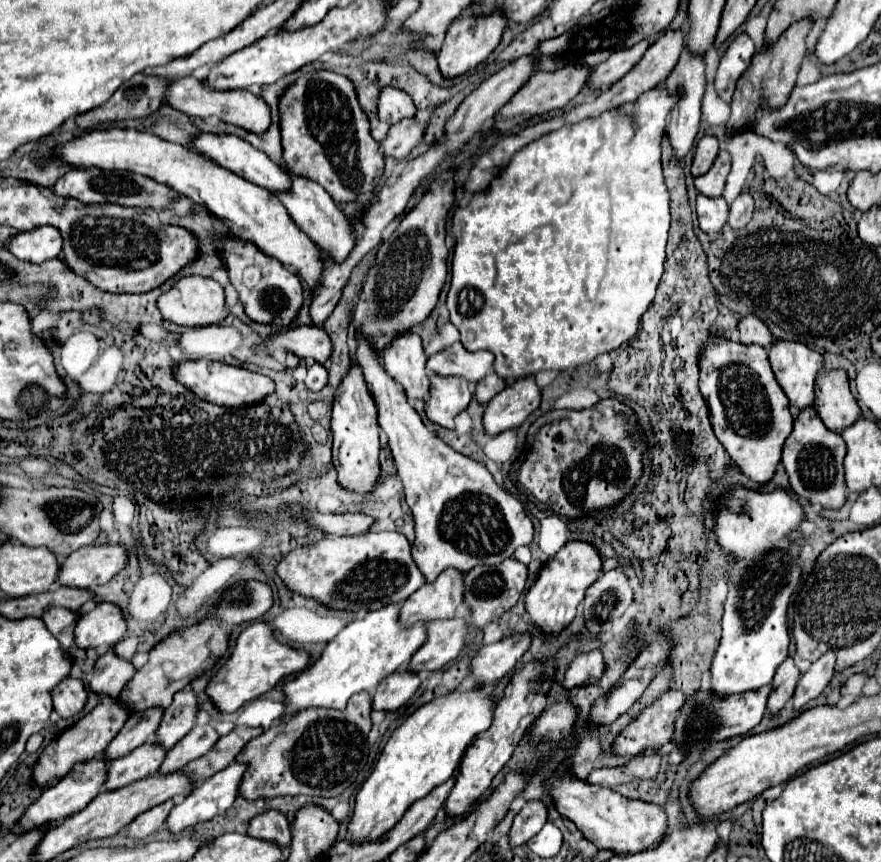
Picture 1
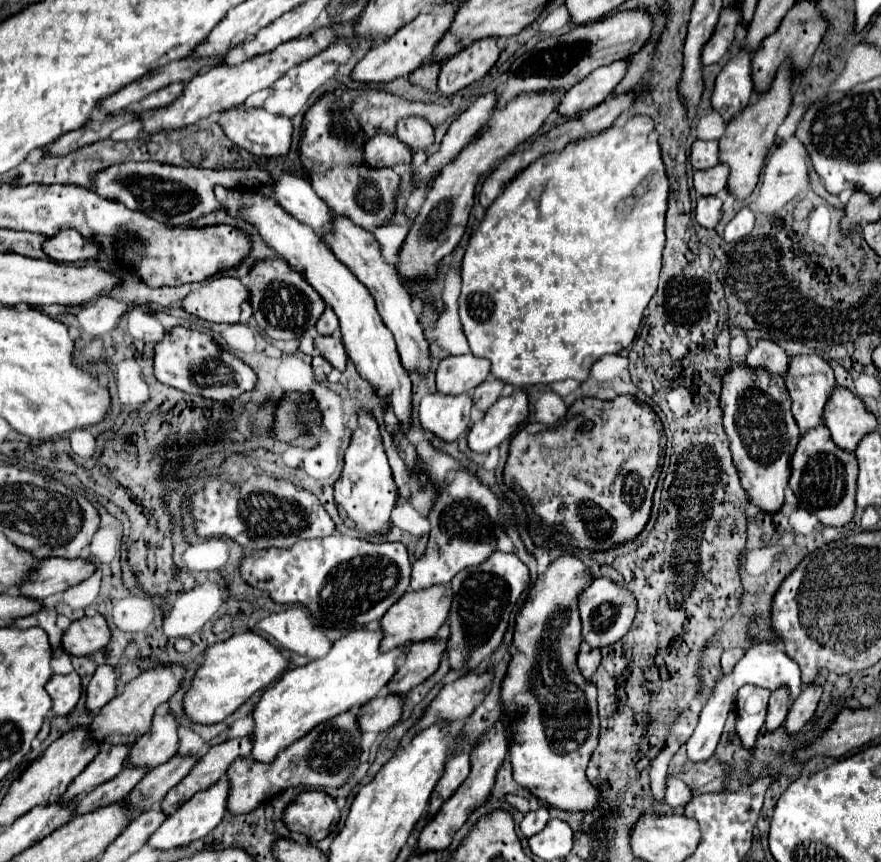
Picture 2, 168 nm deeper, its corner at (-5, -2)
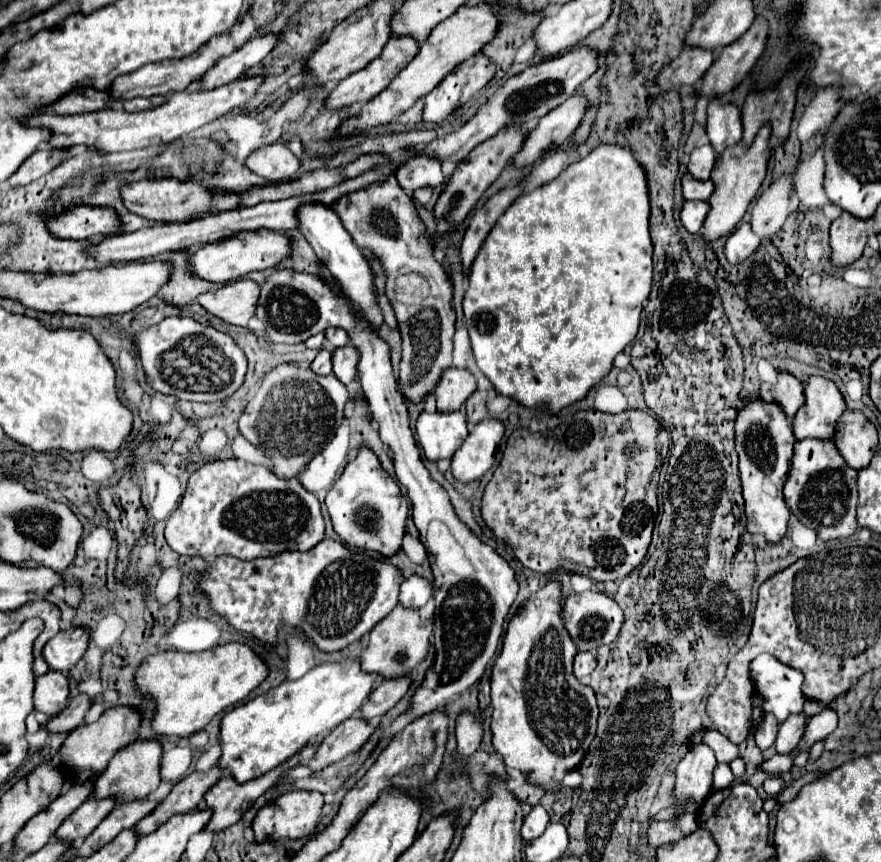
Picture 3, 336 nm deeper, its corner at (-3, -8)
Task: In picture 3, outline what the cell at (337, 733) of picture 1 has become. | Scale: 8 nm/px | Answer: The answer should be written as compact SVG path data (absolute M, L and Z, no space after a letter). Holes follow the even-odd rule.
M293 756L289 762L285 762L283 766L277 766L275 770L263 774L261 778L255 778L255 780L249 780L245 784L237 784L233 780L231 774L223 774L221 780L209 788L209 792L203 796L201 804L197 806L199 810L205 810L209 808L213 814L211 814L211 820L209 824L205 826L205 830L209 832L219 832L219 830L225 830L229 826L233 826L247 808L251 808L251 804L265 792L269 790L271 786L277 784L277 780L281 778L281 772L283 768L293 768L297 764L297 758Z

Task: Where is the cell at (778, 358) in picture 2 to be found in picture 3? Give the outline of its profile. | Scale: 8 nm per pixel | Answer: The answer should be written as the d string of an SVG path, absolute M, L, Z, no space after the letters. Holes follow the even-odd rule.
M779 372L777 384L763 384L761 386L761 400L765 402L775 402L781 406L787 418L793 418L797 410L805 404L805 394L803 394L803 384L787 374Z

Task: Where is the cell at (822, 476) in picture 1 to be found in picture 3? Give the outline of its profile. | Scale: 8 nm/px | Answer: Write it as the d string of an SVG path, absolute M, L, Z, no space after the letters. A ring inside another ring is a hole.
M799 440L795 444L793 464L783 492L787 492L789 510L801 524L813 528L819 540L849 538L857 530L857 472L845 464L833 440Z

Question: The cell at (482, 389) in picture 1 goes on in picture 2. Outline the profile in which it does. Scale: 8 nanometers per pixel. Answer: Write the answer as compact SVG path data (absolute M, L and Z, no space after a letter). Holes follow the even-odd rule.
M489 378L485 382L481 382L475 392L473 392L473 402L479 410L487 410L489 406L493 406L493 402L497 402L497 398L501 396L503 390L503 382L499 382L497 378Z

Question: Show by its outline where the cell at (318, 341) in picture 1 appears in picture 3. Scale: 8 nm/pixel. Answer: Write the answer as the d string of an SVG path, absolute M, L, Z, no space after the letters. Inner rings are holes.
M343 346L333 350L333 374L343 382L351 384L357 376L357 362L359 362L359 352L353 346Z

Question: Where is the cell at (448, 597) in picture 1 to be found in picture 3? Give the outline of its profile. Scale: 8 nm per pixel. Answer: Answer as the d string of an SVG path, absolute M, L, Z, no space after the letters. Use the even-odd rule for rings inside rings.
M401 604L393 608L389 616L385 616L369 634L369 642L361 652L361 670L375 672L379 678L401 678L409 676L413 668L425 660L429 650L429 636L433 634L433 624L423 622L419 618L419 610L403 608Z

